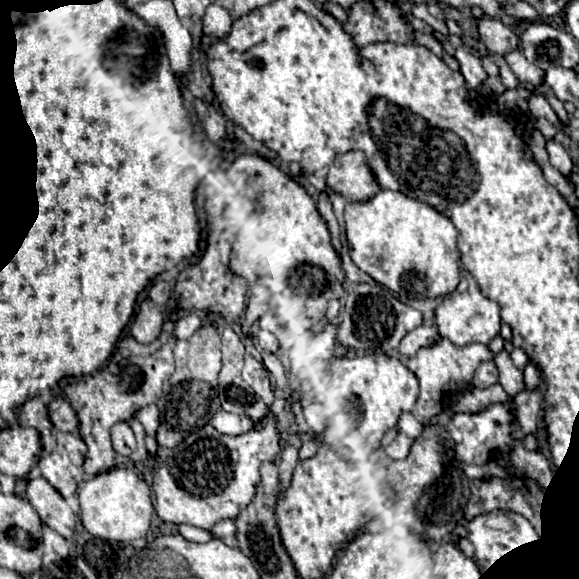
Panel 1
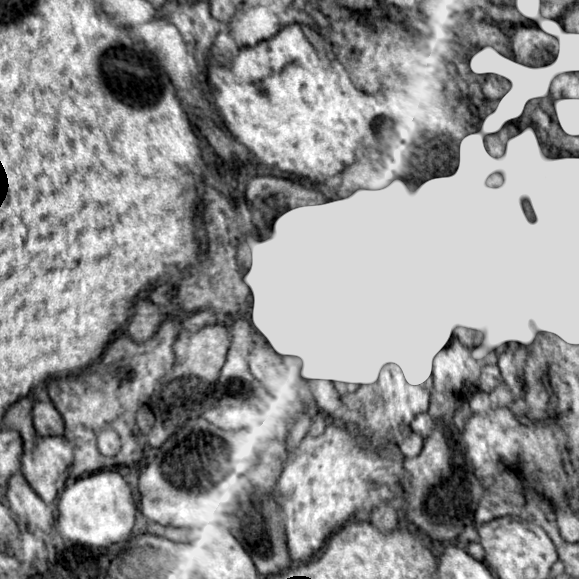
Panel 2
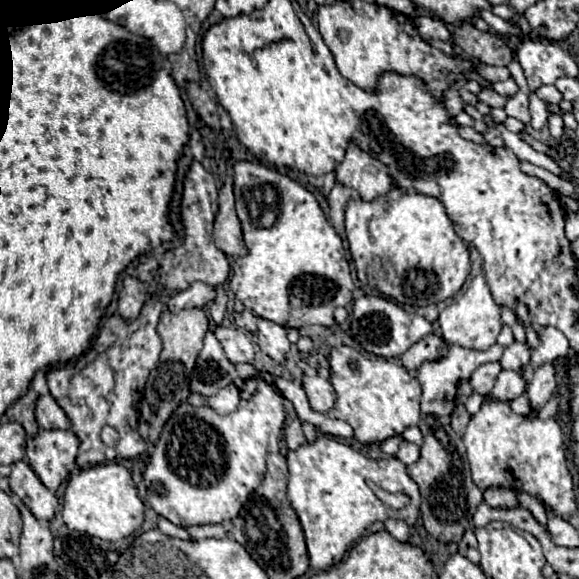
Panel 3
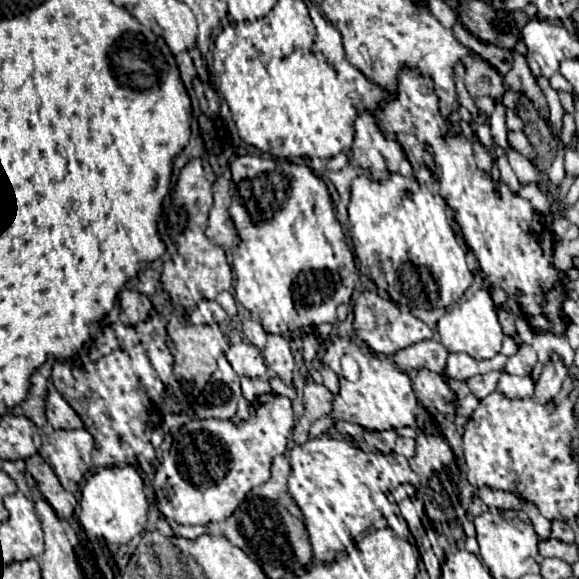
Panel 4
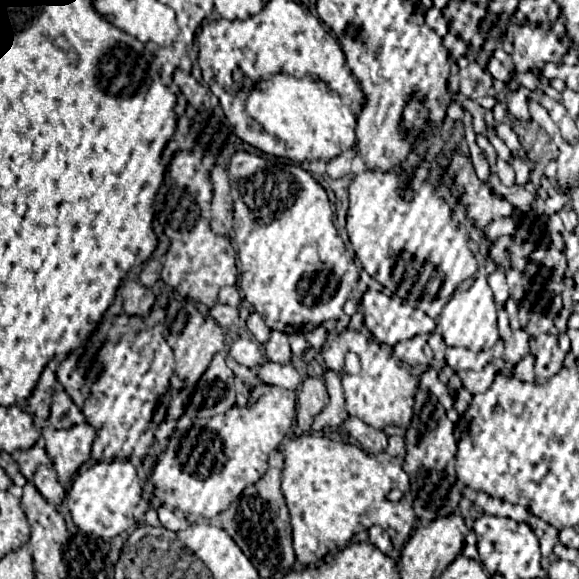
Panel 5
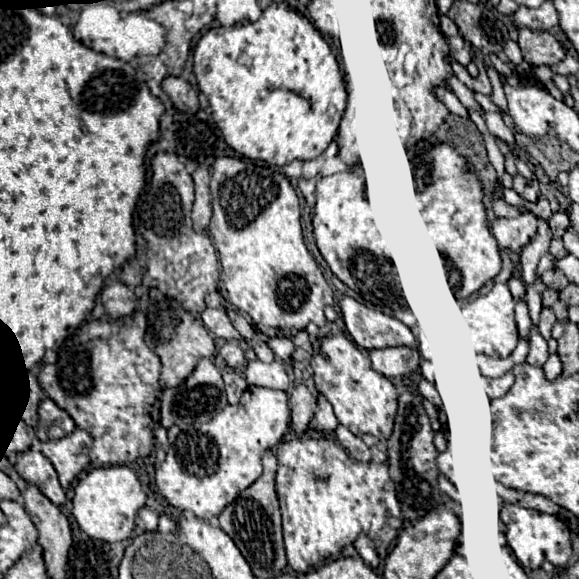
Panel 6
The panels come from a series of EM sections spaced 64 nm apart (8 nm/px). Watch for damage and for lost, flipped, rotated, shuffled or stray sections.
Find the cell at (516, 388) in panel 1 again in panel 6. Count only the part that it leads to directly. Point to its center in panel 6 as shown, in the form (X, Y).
(539, 352)

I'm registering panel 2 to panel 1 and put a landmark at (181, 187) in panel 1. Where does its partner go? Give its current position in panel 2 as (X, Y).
(187, 203)

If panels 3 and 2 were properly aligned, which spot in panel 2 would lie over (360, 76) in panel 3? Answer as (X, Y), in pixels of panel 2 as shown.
(372, 87)

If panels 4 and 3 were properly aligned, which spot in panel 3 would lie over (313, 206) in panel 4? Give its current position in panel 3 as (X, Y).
(310, 219)

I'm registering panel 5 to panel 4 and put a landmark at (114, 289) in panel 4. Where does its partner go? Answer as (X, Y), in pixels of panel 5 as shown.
(117, 283)

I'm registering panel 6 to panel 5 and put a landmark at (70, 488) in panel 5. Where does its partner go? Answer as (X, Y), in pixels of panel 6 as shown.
(73, 495)

